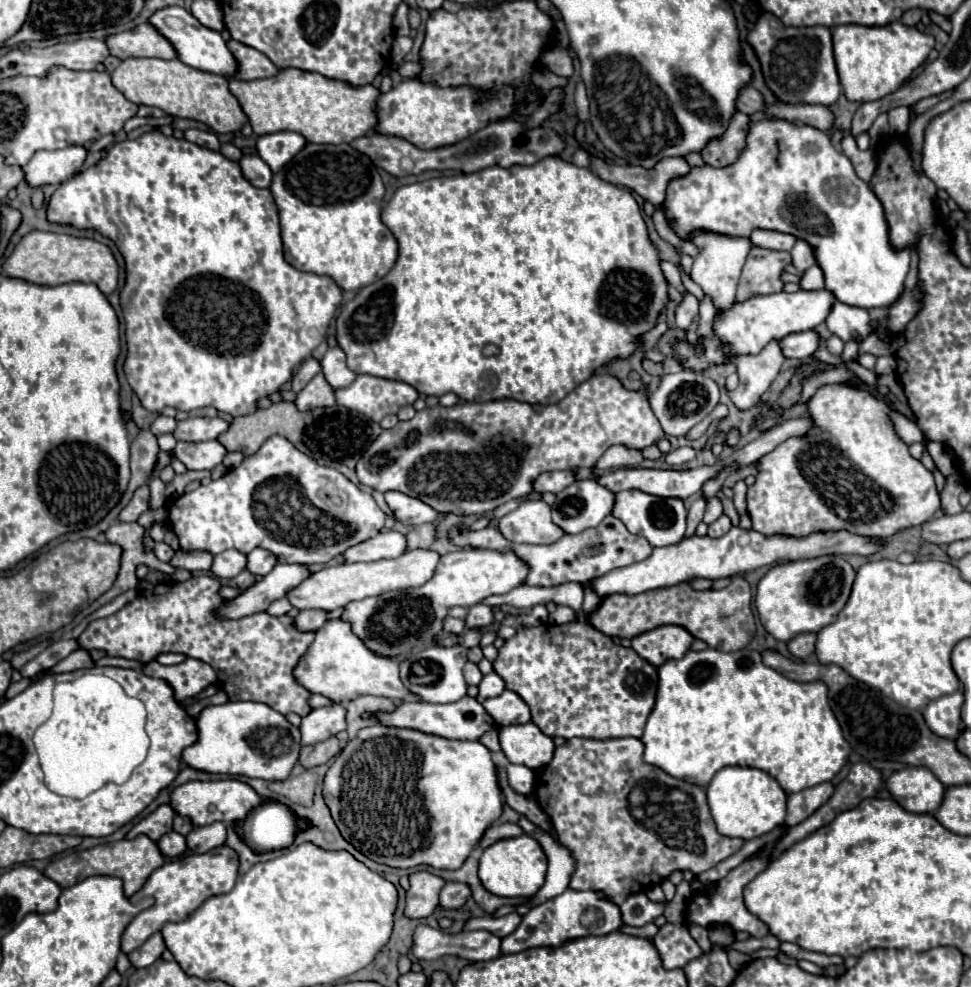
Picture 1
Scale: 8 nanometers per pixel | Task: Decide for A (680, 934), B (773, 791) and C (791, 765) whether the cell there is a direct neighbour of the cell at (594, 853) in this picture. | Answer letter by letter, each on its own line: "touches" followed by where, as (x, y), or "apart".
A: apart
B: touches (715, 823)
C: touches (664, 770)

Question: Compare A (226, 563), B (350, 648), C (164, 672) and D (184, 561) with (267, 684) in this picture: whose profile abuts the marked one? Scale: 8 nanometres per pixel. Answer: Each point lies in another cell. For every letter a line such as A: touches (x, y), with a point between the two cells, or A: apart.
A: touches (215, 576)
B: touches (297, 665)
C: touches (207, 664)
D: touches (201, 572)

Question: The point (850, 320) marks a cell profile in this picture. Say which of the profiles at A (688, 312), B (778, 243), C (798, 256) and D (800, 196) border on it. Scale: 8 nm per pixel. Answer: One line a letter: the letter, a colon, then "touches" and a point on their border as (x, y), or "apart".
A: apart
B: apart
C: apart
D: touches (851, 305)

